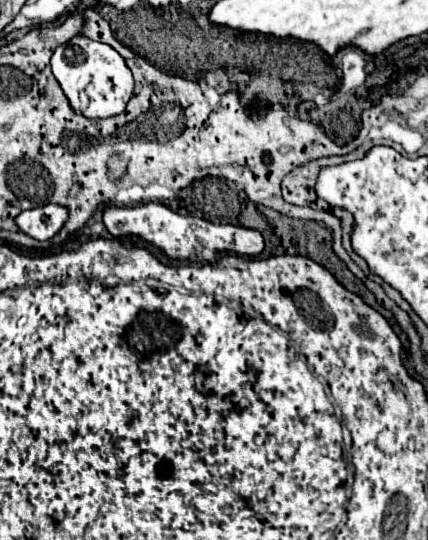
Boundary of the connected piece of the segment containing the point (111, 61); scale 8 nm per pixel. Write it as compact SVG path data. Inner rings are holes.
M76 35L68 43L54 49L52 73L62 85L72 109L90 119L114 117L122 113L132 97L134 79L124 57L114 47L82 35Z

